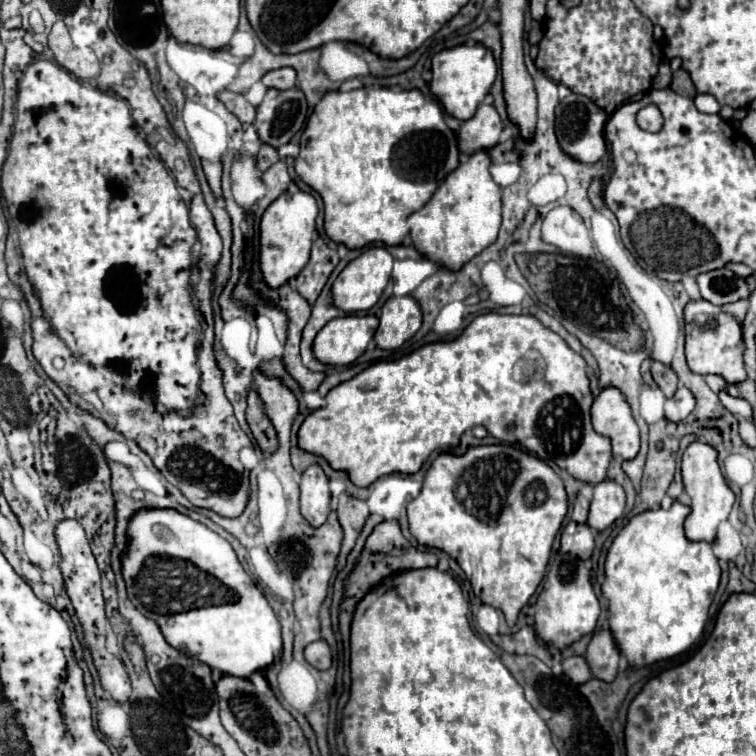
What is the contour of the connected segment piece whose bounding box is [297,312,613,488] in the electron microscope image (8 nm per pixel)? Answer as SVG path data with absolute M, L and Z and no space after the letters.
M489 312L489 314L481 314L477 316L465 330L459 338L451 340L451 342L433 342L433 344L427 344L419 350L415 350L413 354L409 356L403 356L399 360L393 360L393 362L375 362L371 364L369 368L365 368L363 372L359 372L357 376L353 376L351 380L347 380L345 384L339 384L337 388L331 388L329 394L325 396L327 404L323 408L317 408L313 410L301 424L299 432L297 432L297 444L301 450L309 452L309 454L315 454L315 456L321 456L329 462L329 466L333 470L343 470L347 472L349 480L363 488L363 486L369 486L373 484L377 478L385 476L385 474L393 474L393 472L401 472L401 474L415 474L419 472L421 464L431 456L433 450L447 450L447 448L453 448L459 444L459 438L465 430L471 430L473 426L483 426L491 436L495 436L497 440L501 442L509 442L509 444L517 444L521 446L523 450L539 456L541 460L545 462L555 462L559 468L567 470L573 478L581 480L581 482L589 482L589 484L597 484L601 480L605 480L607 476L607 468L609 468L609 462L613 458L613 452L611 452L611 440L597 434L591 426L591 416L589 416L589 408L591 408L591 402L593 402L593 396L591 396L591 390L589 390L589 380L587 380L587 364L585 360L575 354L553 330L545 328L537 318L529 316L509 316L509 314L495 314L495 312Z

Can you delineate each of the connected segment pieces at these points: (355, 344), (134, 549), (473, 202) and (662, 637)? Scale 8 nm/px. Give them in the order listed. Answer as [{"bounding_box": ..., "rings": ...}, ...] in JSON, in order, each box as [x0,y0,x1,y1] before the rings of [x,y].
[{"bounding_box":[313,314,379,366],"rings":[[[369,314],[329,320],[313,340],[313,354],[323,364],[347,366],[365,352],[377,326],[379,320]]]},{"bounding_box":[121,508,281,678],"rings":[[[145,508],[145,512],[137,512],[129,520],[129,544],[121,554],[121,570],[133,606],[157,622],[167,644],[185,656],[239,678],[249,678],[255,670],[263,670],[281,658],[281,624],[267,598],[239,564],[231,544],[191,516],[173,508]]]},{"bounding_box":[407,152,501,272],"rings":[[[487,152],[471,154],[467,162],[445,178],[435,196],[407,220],[413,248],[427,260],[441,260],[441,268],[457,272],[497,240],[501,228],[501,186],[493,182],[489,166],[491,158]]]},{"bounding_box":[601,502,721,668],"rings":[[[675,502],[669,510],[655,508],[641,512],[617,534],[607,552],[605,582],[601,584],[601,592],[609,600],[609,628],[617,640],[617,648],[621,648],[621,654],[627,658],[631,668],[643,668],[659,660],[669,660],[689,650],[703,635],[709,606],[719,586],[721,568],[709,542],[689,542],[685,538],[683,522],[687,514],[689,506],[681,502]]]}]

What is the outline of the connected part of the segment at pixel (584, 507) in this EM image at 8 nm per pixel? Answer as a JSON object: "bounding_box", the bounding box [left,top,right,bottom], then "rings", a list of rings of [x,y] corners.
{"bounding_box":[571,494,589,524],"rings":[[[579,494],[577,500],[575,500],[575,506],[573,506],[571,520],[577,522],[577,524],[585,524],[587,522],[587,512],[589,512],[589,500]]]}

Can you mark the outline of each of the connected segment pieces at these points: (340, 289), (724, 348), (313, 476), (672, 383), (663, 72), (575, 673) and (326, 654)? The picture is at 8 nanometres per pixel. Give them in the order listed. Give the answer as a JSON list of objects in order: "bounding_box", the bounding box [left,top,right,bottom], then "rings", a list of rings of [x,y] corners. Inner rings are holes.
[{"bounding_box":[331,246,393,312],"rings":[[[379,246],[367,248],[359,258],[351,260],[343,268],[343,272],[337,276],[337,280],[333,282],[333,288],[331,288],[333,306],[343,310],[343,312],[369,310],[381,298],[381,294],[383,294],[383,290],[391,278],[391,268],[393,268],[393,256],[385,248],[379,248]]]},{"bounding_box":[685,300,749,384],"rings":[[[707,300],[689,302],[685,306],[685,322],[687,322],[687,364],[697,374],[719,374],[729,384],[739,384],[747,378],[743,352],[745,346],[742,338],[741,322],[747,314],[749,302],[739,300],[735,304],[713,306]]]},{"bounding_box":[301,464,331,526],"rings":[[[313,464],[303,472],[301,478],[301,514],[313,526],[321,526],[331,512],[329,480],[319,464]]]},{"bounding_box":[651,362,677,398],"rings":[[[653,362],[651,366],[651,374],[653,374],[653,380],[657,382],[657,386],[661,388],[661,392],[671,398],[677,390],[677,374],[673,372],[673,368],[661,364],[661,362]]]},{"bounding_box":[653,62,671,88],"rings":[[[665,62],[665,64],[659,66],[657,76],[653,78],[653,88],[667,88],[669,84],[671,84],[671,68],[669,68],[669,64]]]},{"bounding_box":[563,656,591,684],"rings":[[[571,656],[571,658],[563,660],[563,672],[575,684],[585,684],[591,678],[589,666],[587,666],[587,662],[585,662],[583,656]]]},{"bounding_box":[305,640,331,670],"rings":[[[315,640],[305,648],[305,660],[317,668],[317,670],[327,670],[331,666],[331,650],[325,640]]]}]

